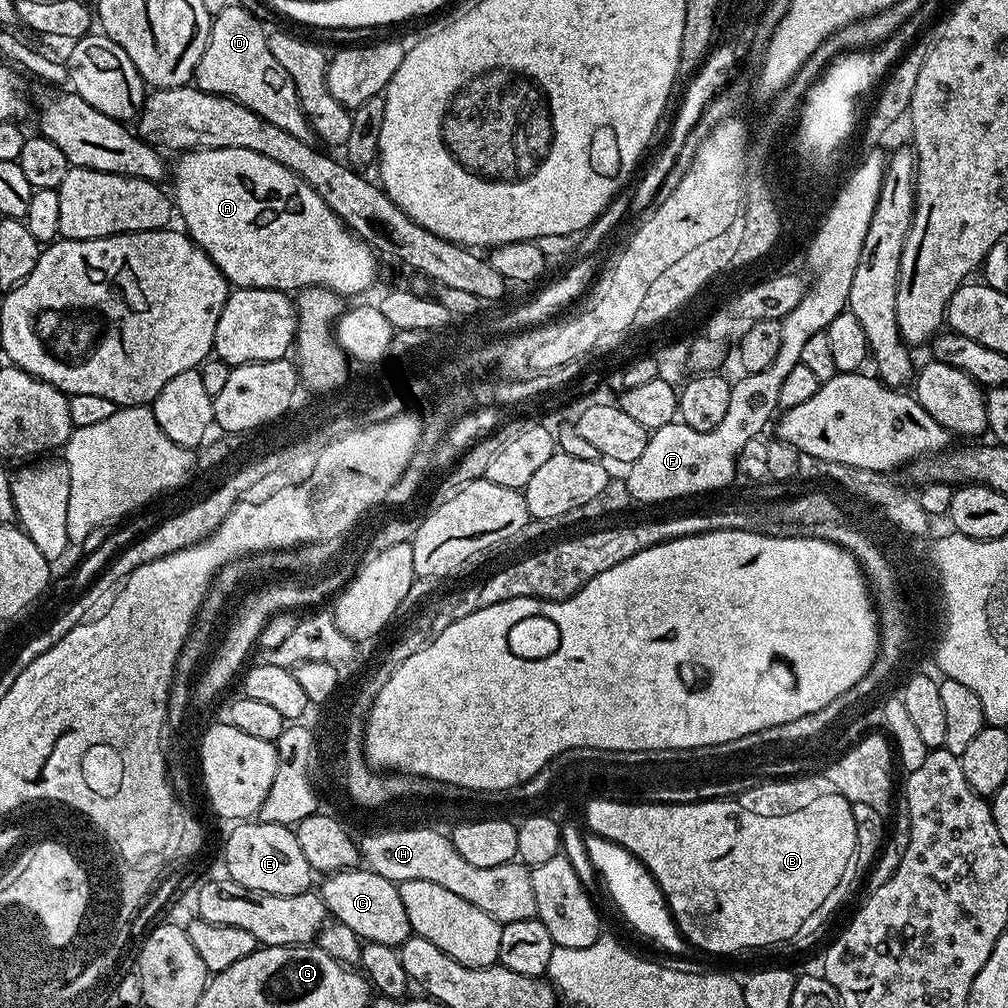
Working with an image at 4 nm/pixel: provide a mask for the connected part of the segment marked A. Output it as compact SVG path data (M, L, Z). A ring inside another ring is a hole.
M193 148L177 160L176 169L170 172L170 180L172 176L176 183L175 211L179 219L184 219L186 235L222 270L229 285L273 288L289 294L302 288L329 288L351 298L375 282L377 253L365 240L357 238L294 170L286 170L274 158L254 154L254 150Z

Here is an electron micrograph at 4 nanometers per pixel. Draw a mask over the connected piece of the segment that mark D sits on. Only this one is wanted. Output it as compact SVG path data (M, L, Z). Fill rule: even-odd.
M236 2L228 3L223 10L213 15L212 29L208 35L206 50L202 50L202 58L196 67L194 84L203 92L209 92L215 96L229 96L231 100L236 100L242 106L254 110L254 114L266 118L266 122L274 122L274 126L282 126L282 130L286 130L286 134L294 134L294 138L307 141L313 139L312 127L302 110L299 98L296 97L294 82L290 74L286 74L286 66L282 66L278 58L270 54L266 28L260 25L260 20L254 13L247 12Z

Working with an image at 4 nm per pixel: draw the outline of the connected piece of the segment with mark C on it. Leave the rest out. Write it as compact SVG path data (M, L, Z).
M363 866L325 875L323 880L324 885L318 888L318 894L324 899L331 919L350 926L350 930L354 930L361 941L378 942L396 948L413 935L410 918L406 918L406 906L402 906L400 889L393 881Z

